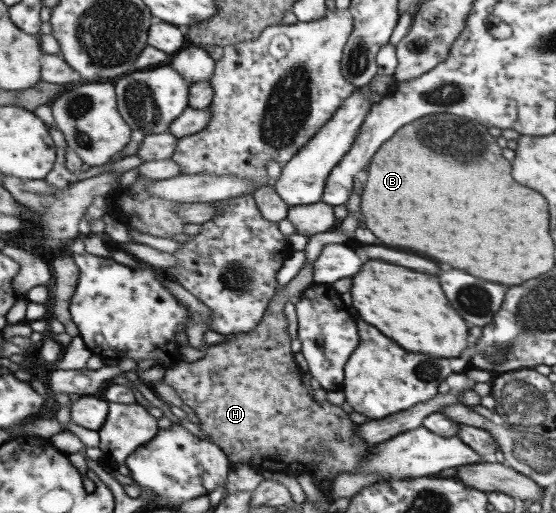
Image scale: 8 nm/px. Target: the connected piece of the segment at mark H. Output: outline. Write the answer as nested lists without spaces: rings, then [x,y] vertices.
[[[305,263],[289,283],[280,291],[276,290],[257,327],[242,334],[223,335],[224,338],[219,343],[206,348],[203,357],[193,362],[181,361],[165,369],[162,379],[163,384],[169,385],[177,392],[183,404],[193,409],[193,413],[199,418],[199,429],[209,436],[211,443],[219,447],[231,467],[248,465],[259,473],[305,473],[318,490],[327,492],[337,473],[356,471],[362,459],[371,451],[371,445],[365,445],[365,442],[355,435],[356,425],[351,423],[348,413],[343,409],[326,399],[322,402],[315,401],[311,386],[301,382],[303,373],[293,361],[283,306],[291,295],[299,296],[313,282],[312,264]]]

